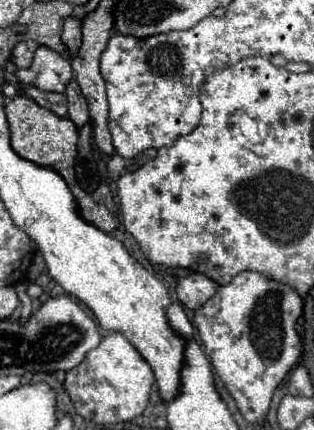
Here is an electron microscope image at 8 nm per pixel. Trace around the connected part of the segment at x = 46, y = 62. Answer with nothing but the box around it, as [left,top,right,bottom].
[17,47,71,93]

